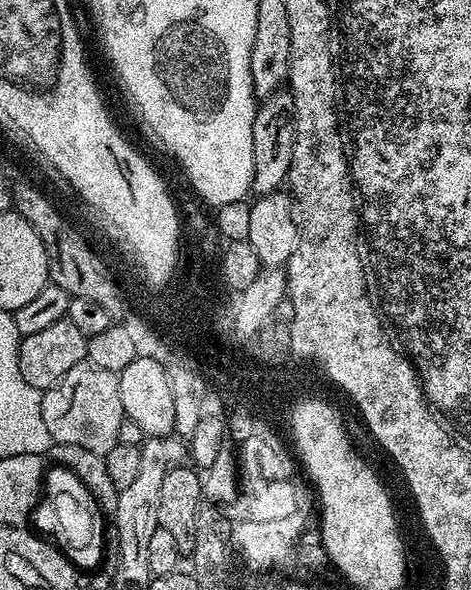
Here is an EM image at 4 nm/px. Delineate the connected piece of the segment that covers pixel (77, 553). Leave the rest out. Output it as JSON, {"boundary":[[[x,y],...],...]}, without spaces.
{"boundary":[[[60,465],[49,467],[43,477],[43,492],[31,514],[35,531],[46,535],[75,567],[93,571],[104,554],[104,516],[98,502],[70,469]]]}

